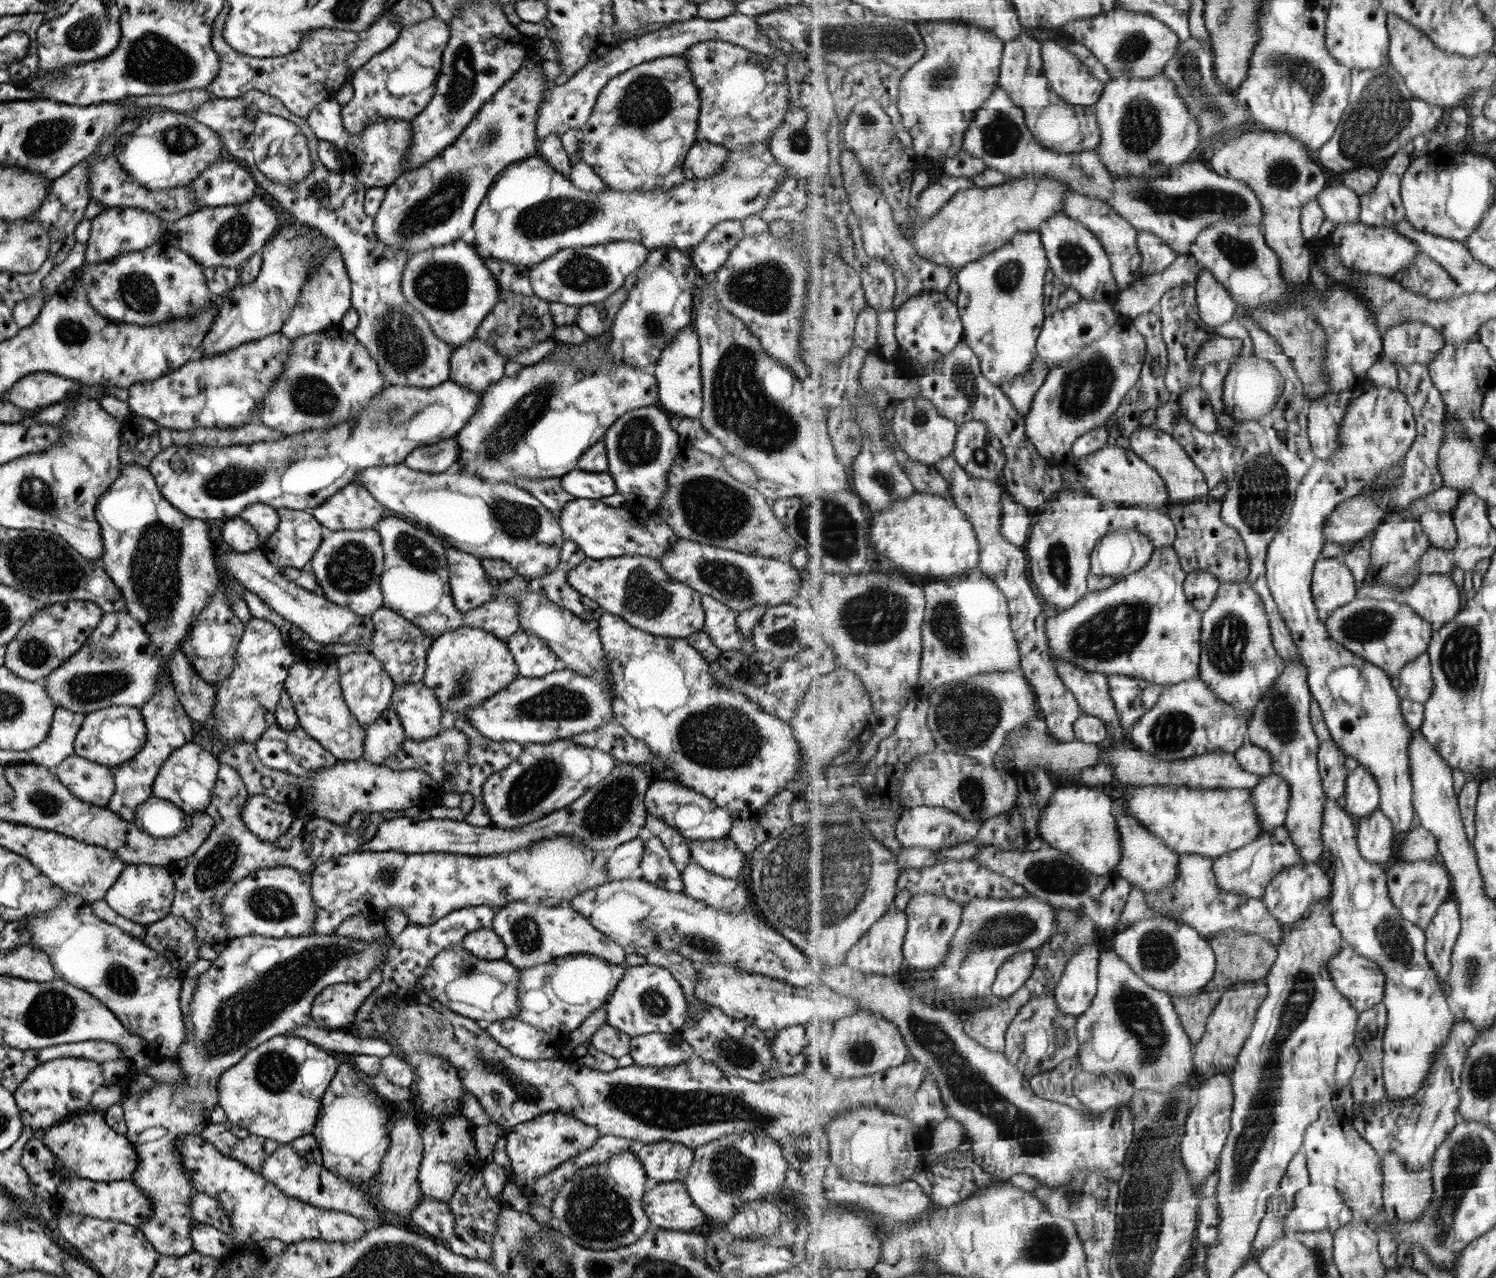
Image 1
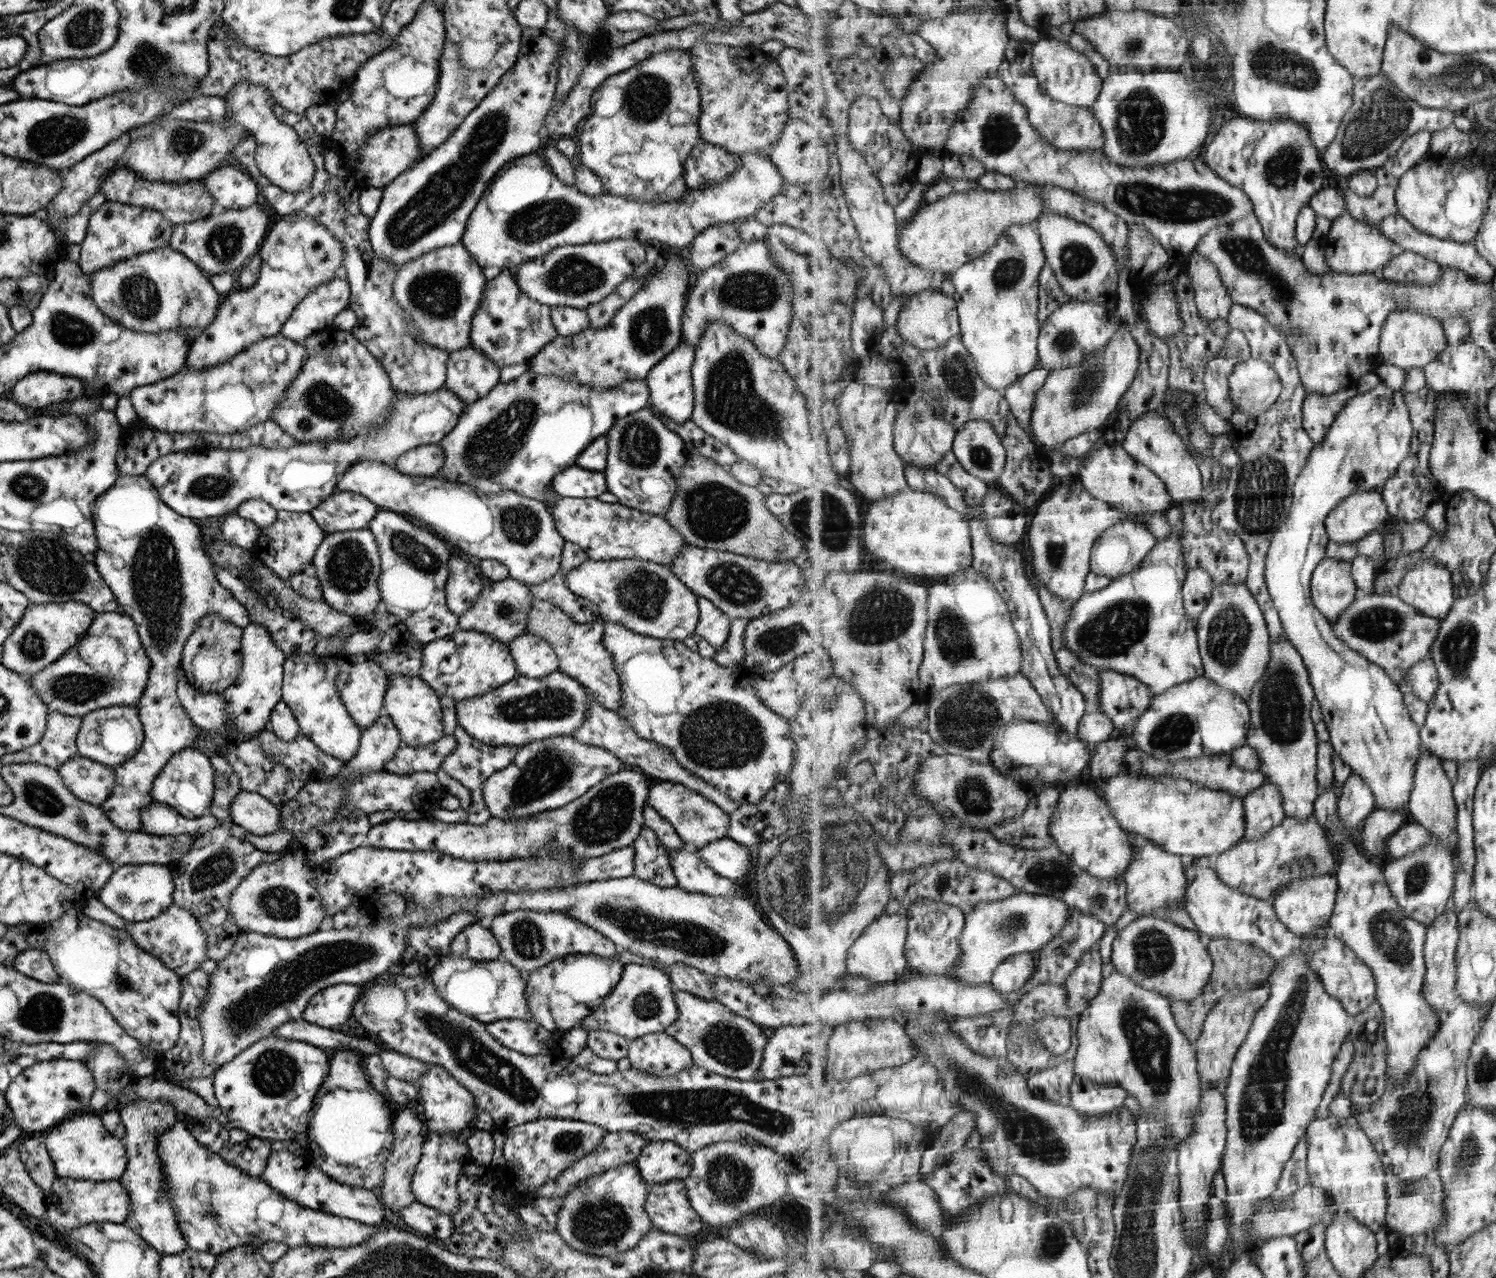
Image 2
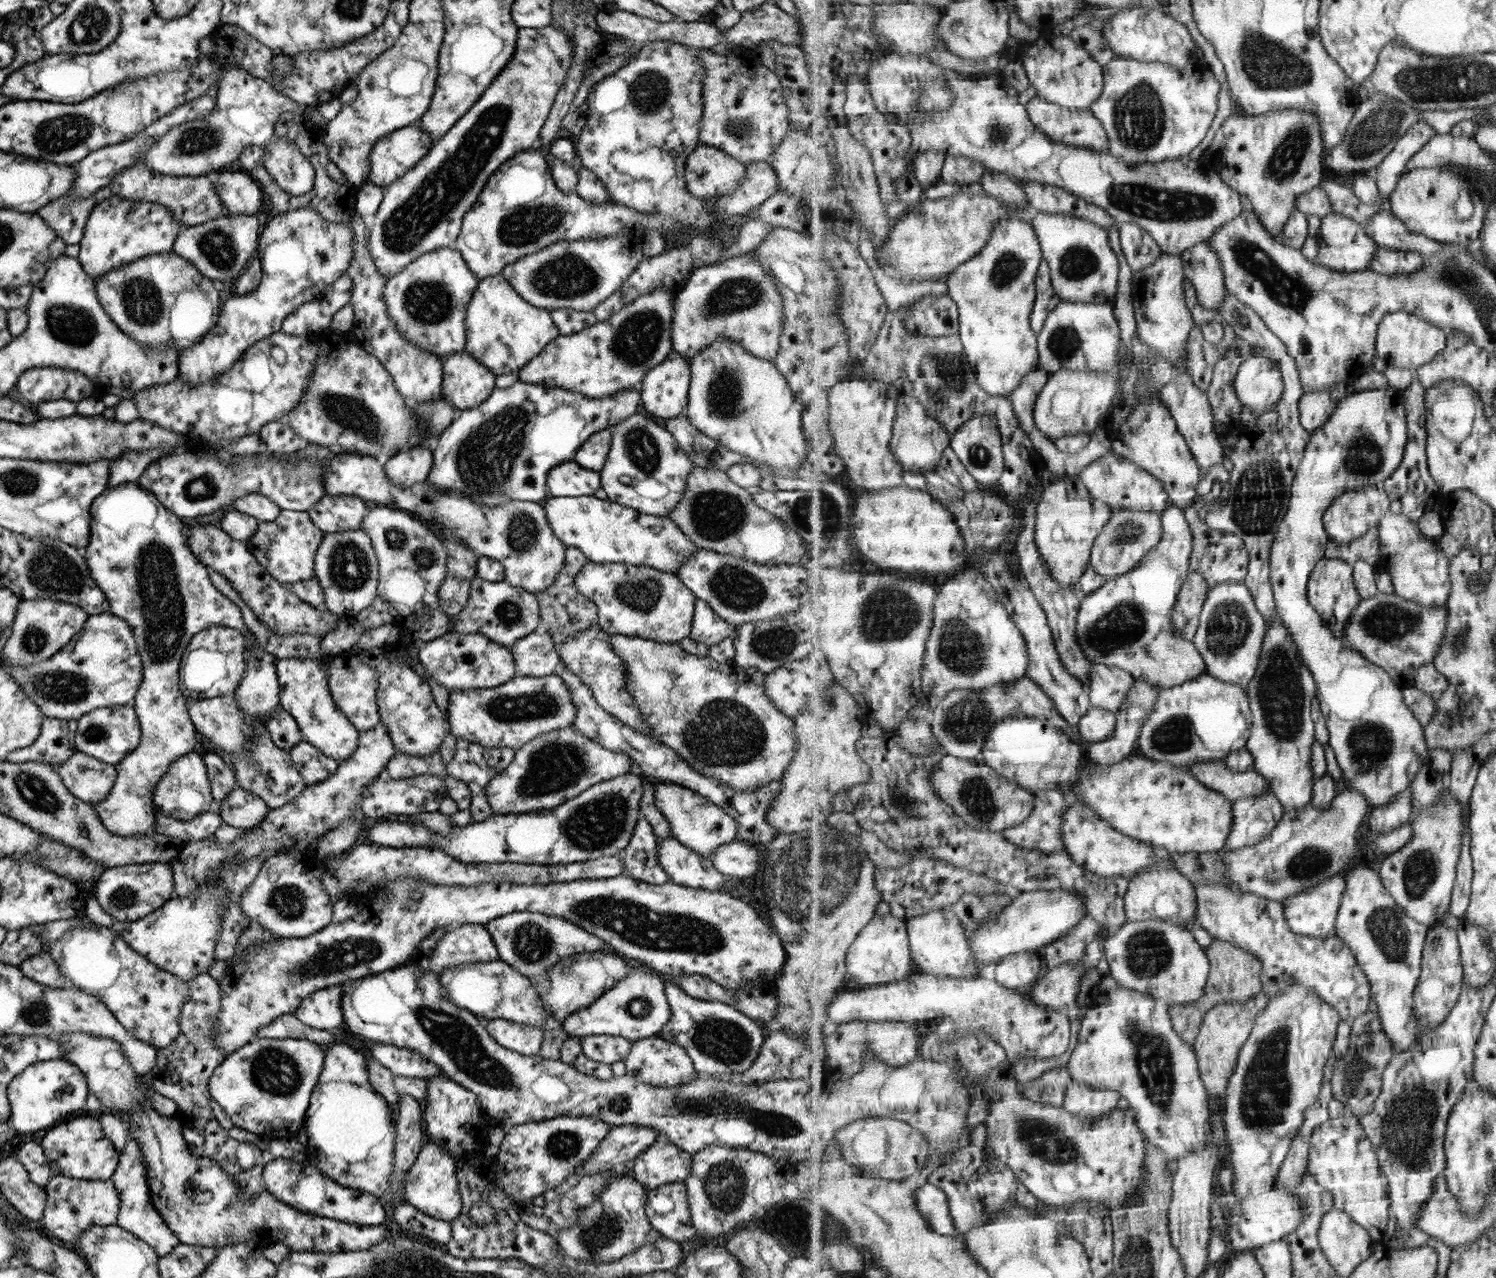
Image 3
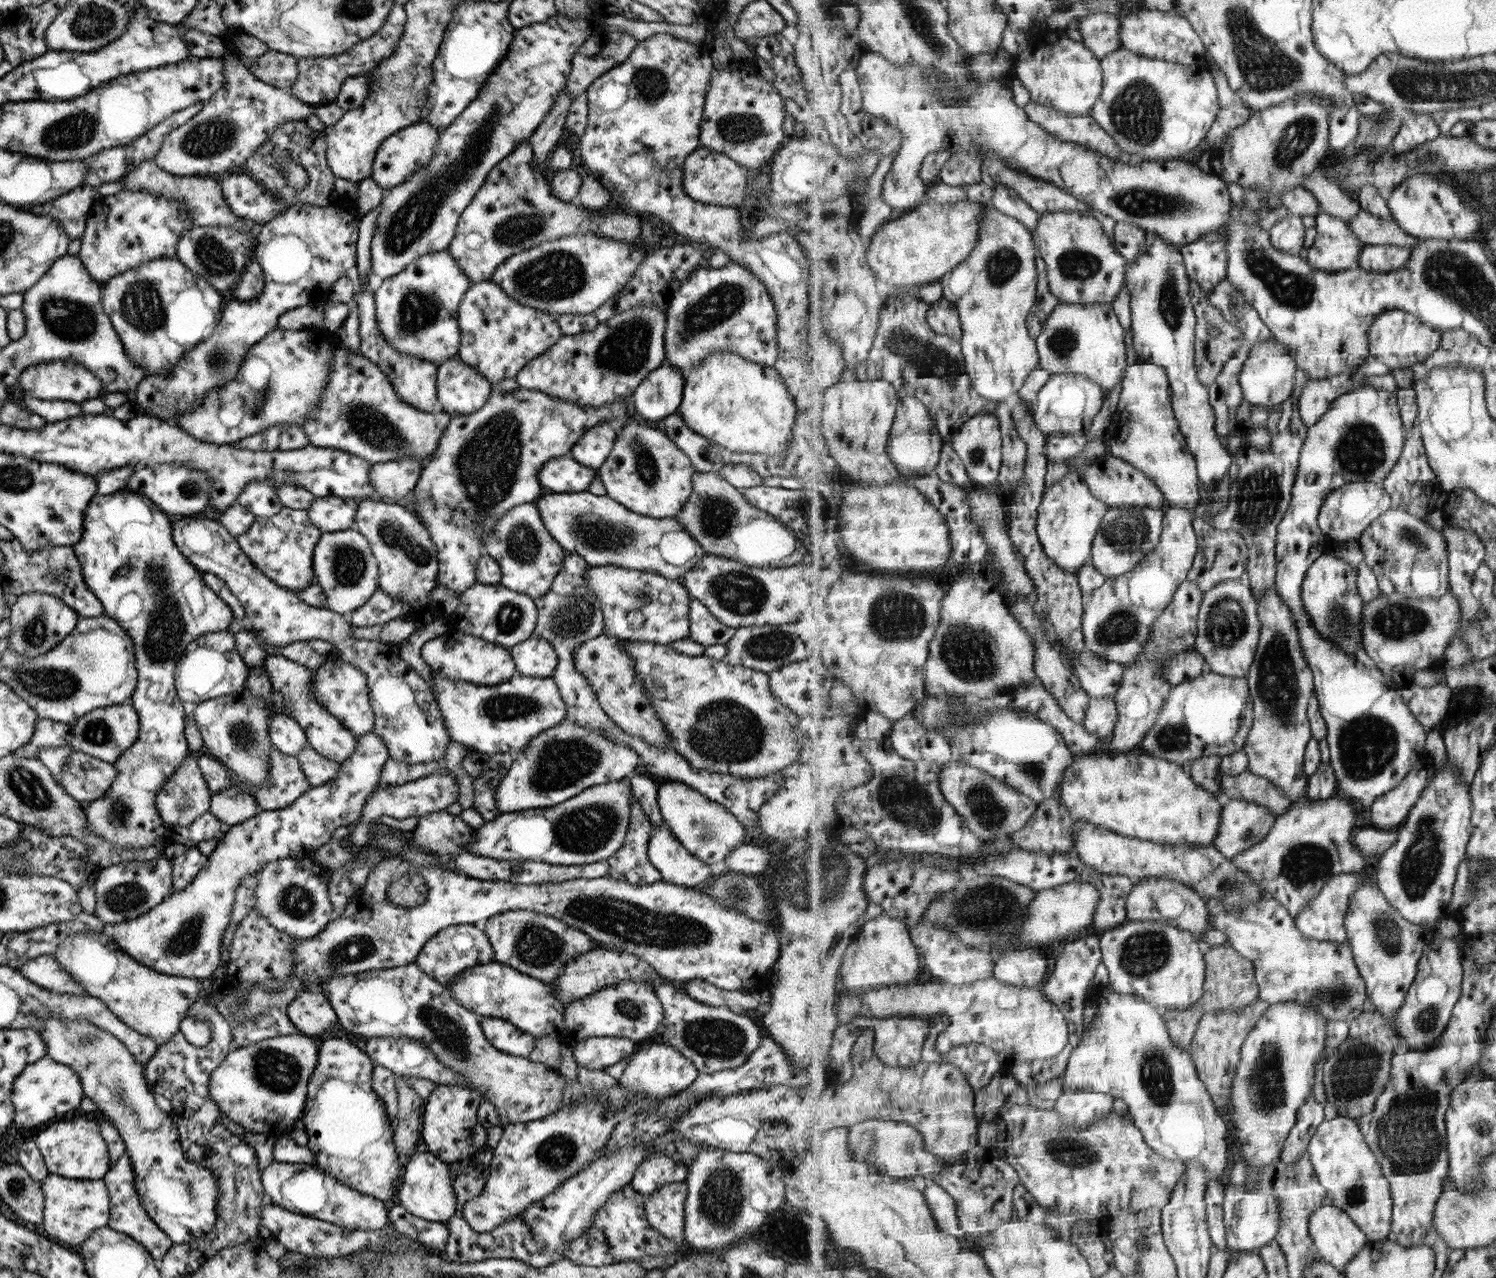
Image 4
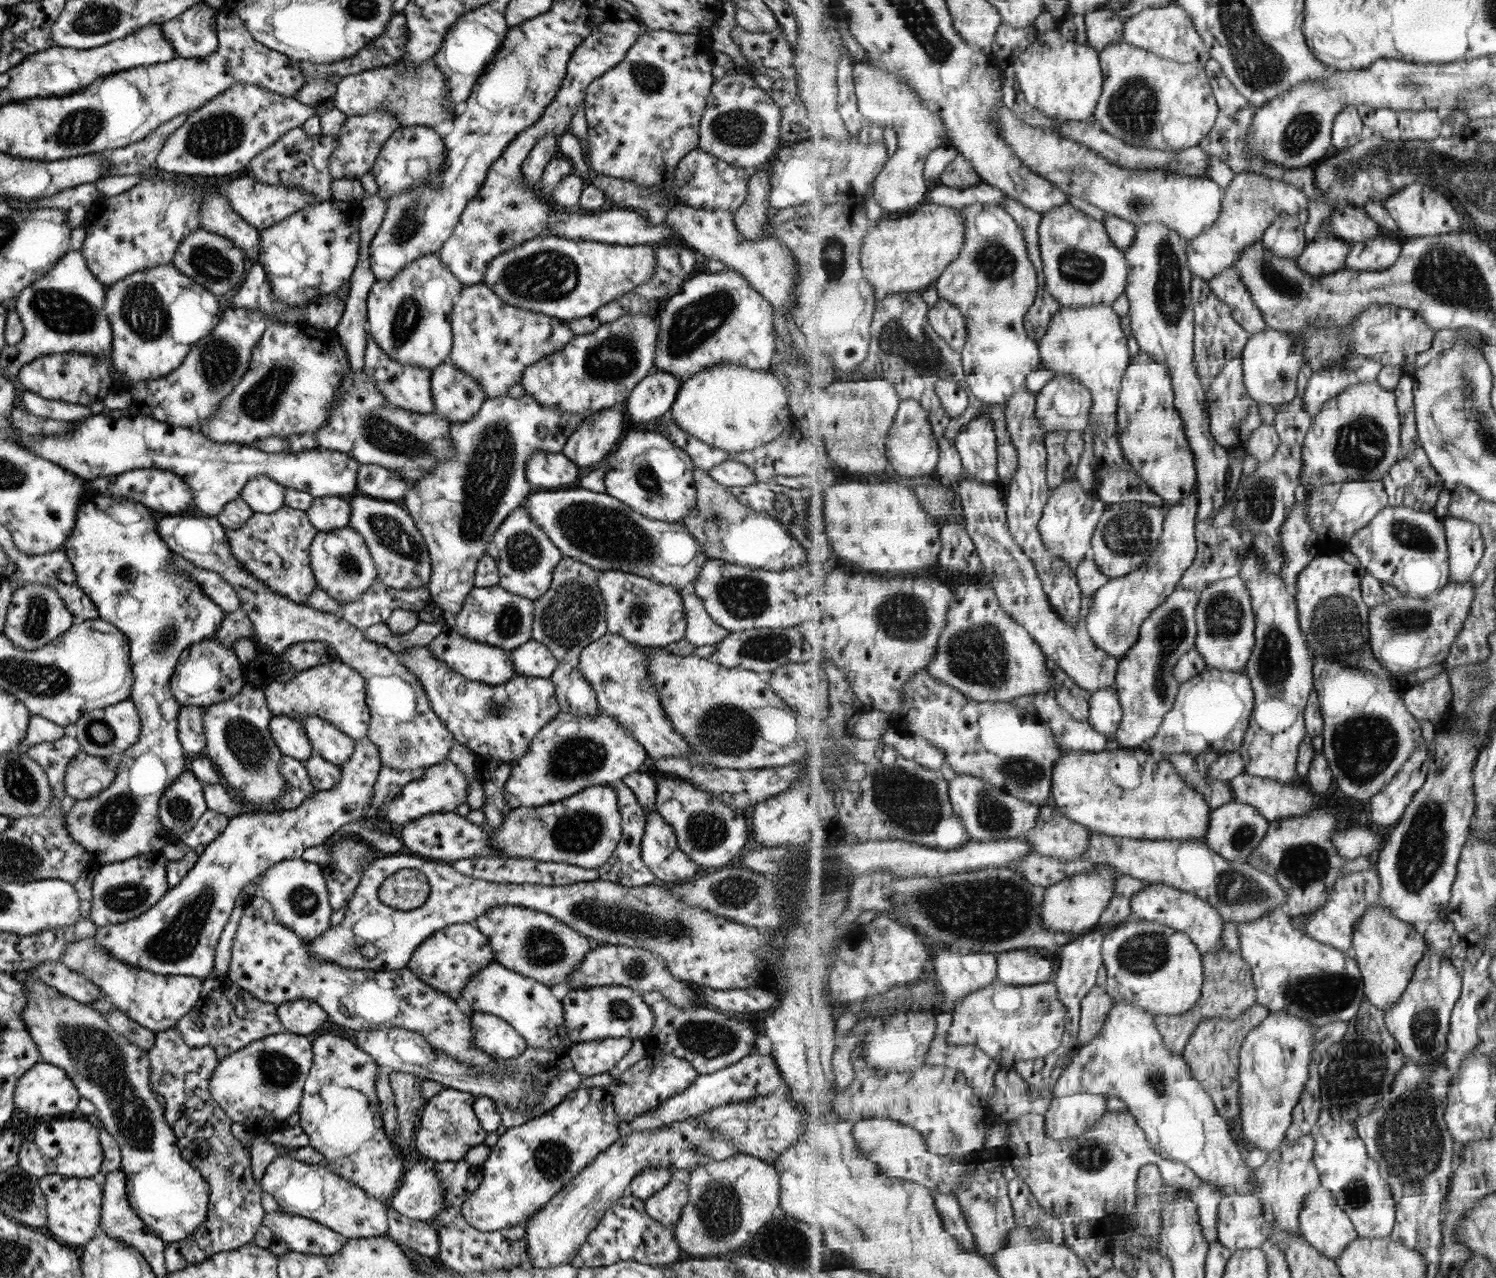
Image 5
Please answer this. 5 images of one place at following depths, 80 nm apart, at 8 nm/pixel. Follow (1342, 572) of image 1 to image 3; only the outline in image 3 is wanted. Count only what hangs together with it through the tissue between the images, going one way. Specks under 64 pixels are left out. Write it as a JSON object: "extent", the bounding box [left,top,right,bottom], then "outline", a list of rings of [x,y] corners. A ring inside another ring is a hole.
{"extent":[1308,558,1362,639],"outline":[[[1322,558],[1311,575],[1308,594],[1311,604],[1319,611],[1326,625],[1337,638],[1345,639],[1346,628],[1362,601],[1354,579],[1354,564],[1338,558]]]}

